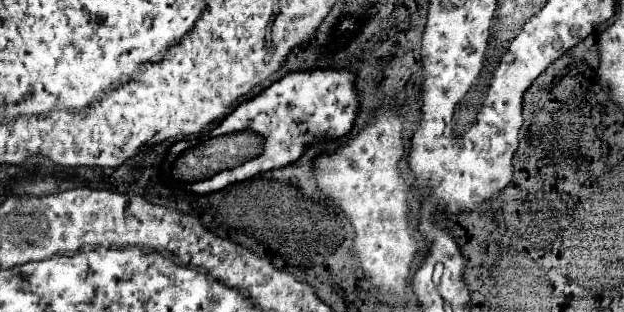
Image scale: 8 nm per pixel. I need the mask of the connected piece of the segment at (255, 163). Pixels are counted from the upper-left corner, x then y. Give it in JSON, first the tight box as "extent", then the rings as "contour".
{"extent":[185,69,359,195],"contour":[[[317,69],[317,71],[299,71],[289,73],[265,91],[261,91],[257,97],[243,101],[231,115],[223,119],[209,135],[229,135],[239,131],[251,131],[259,137],[263,137],[263,151],[255,157],[245,161],[239,167],[221,171],[209,179],[203,179],[199,183],[185,185],[185,191],[195,195],[209,195],[213,191],[221,191],[233,183],[251,179],[259,173],[285,167],[293,161],[297,161],[303,155],[303,149],[313,143],[319,137],[343,137],[351,131],[355,113],[357,113],[359,101],[355,97],[353,89],[353,73],[345,73],[345,69]]]}

